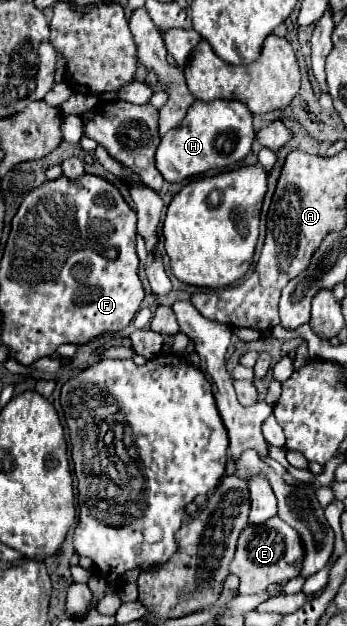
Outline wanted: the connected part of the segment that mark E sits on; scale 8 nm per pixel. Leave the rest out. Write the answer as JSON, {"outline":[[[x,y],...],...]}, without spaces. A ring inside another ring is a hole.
{"outline":[[[279,516],[271,518],[271,522],[265,522],[263,526],[247,526],[237,542],[237,552],[231,562],[231,574],[239,576],[241,594],[259,594],[269,584],[285,582],[301,572],[305,560],[305,544],[301,534],[285,524]]]}

